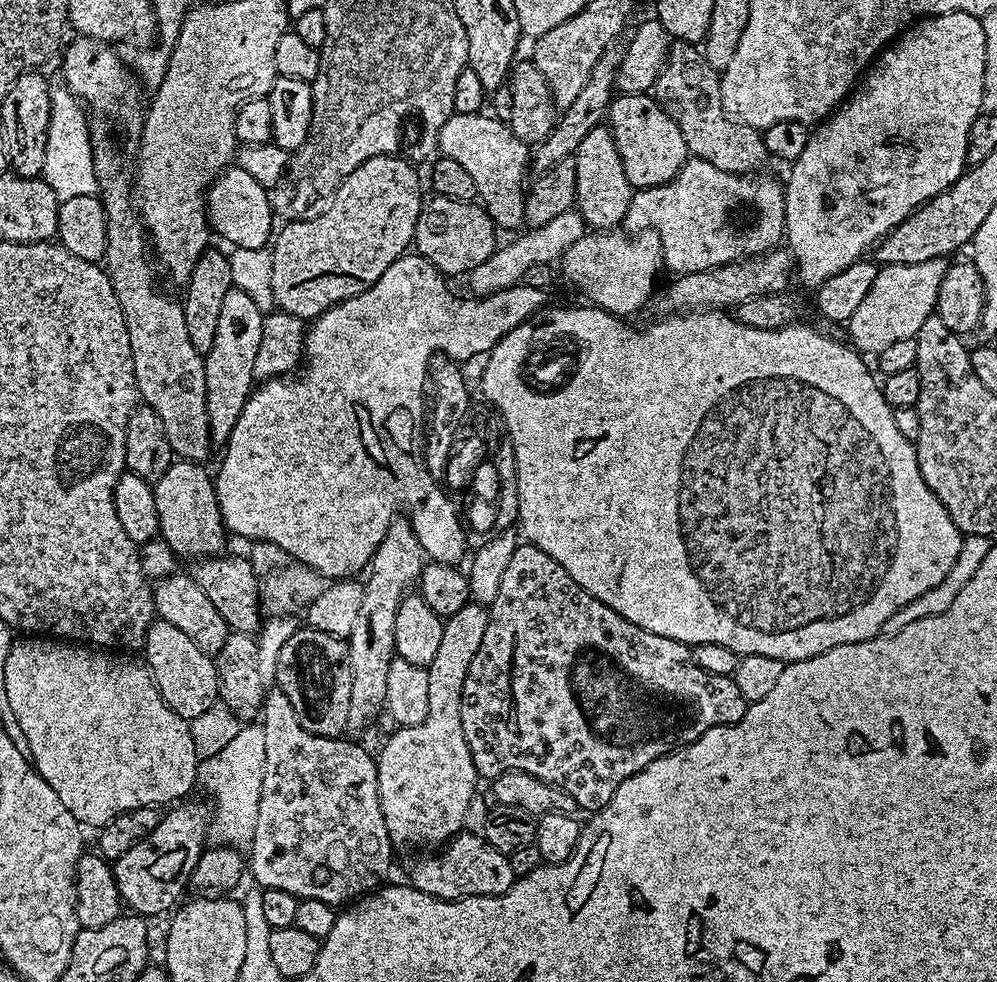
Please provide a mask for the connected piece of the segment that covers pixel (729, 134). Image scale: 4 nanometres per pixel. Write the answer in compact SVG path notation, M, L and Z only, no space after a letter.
M678 40L671 45L670 55L656 78L654 96L663 103L670 118L674 118L674 122L682 130L682 138L686 138L686 146L695 159L710 162L710 166L718 166L718 170L723 172L759 173L763 169L760 167L770 160L764 137L757 129L751 128L749 124L737 122L724 111L724 103L720 97L720 77L721 73L710 66L710 62L697 45Z

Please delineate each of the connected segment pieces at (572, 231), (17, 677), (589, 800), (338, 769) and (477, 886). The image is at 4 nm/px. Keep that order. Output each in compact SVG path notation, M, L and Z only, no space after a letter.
M573 210L566 214L558 214L558 218L543 224L540 228L532 228L527 231L521 231L519 233L521 236L517 240L510 241L509 244L501 243L496 251L490 254L490 258L486 262L482 262L482 266L467 273L466 281L468 280L469 286L472 287L471 295L473 297L483 298L492 292L521 283L526 270L530 270L530 266L559 261L563 257L564 251L570 246L574 246L574 242L578 242L578 238L582 238L586 234L586 225L580 211Z
M20 638L13 643L6 660L5 686L9 696L10 706L21 723L22 732L26 734L29 748L32 751L31 761L40 776L58 794L58 798L74 814L81 825L96 824L103 826L109 824L115 816L121 816L135 808L151 808L153 806L168 806L179 801L188 791L192 784L197 783L196 770L198 757L194 750L194 738L189 721L183 720L170 706L160 697L160 691L156 689L156 683L152 680L152 673L147 667L131 664L128 660L115 660L115 655L104 650L97 650L91 646L77 646L72 642L61 642L55 638Z
M520 542L514 550L514 558L510 558L510 566L506 566L506 574L502 574L502 586L498 586L498 598L494 598L490 606L482 646L478 646L478 654L474 654L470 662L470 670L462 686L460 717L462 734L466 738L470 758L481 777L495 778L504 772L534 774L534 778L542 778L542 782L550 782L566 790L566 794L574 798L577 809L599 810L608 805L610 798L614 798L622 782L637 776L643 768L650 766L650 762L668 756L677 748L687 748L702 734L706 734L706 730L723 724L737 724L747 712L748 705L748 701L742 698L735 679L702 670L702 666L694 662L692 648L689 645L681 640L666 638L662 634L654 634L630 622L598 598L591 596L585 588L578 586L578 582L570 578L568 571L558 562L554 562L554 558L550 558L550 554L546 554L541 548L536 548L532 544Z
M278 686L273 687L273 692L271 689L265 695L262 727L266 734L266 770L262 780L262 802L258 804L258 826L254 830L254 838L250 845L250 851L252 851L252 856L250 852L250 876L260 883L257 885L261 889L286 890L300 900L317 900L333 906L347 905L365 894L377 891L389 879L387 876L388 871L392 868L394 845L388 836L386 822L382 818L382 806L378 798L376 761L373 753L370 754L366 749L351 744L348 738L310 734L310 730L306 730L306 726L302 726L302 722L298 722L298 714L294 714L294 706L290 706L290 698L286 698L286 694Z
M467 830L453 836L441 852L440 857L428 856L413 866L411 887L439 900L461 900L464 896L505 896L518 879L505 853L494 850L483 836L474 836Z

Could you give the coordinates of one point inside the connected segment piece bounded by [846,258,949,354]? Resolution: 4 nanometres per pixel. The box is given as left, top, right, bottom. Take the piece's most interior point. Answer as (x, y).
(903, 295)

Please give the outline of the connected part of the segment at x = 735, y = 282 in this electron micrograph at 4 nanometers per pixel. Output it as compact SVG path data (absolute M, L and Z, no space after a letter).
M777 246L761 256L750 256L747 260L735 260L732 264L722 264L718 268L708 268L704 272L686 272L675 277L668 289L657 291L650 301L650 308L656 314L683 314L689 310L728 310L746 302L758 294L783 292L794 280L794 257L791 251Z

